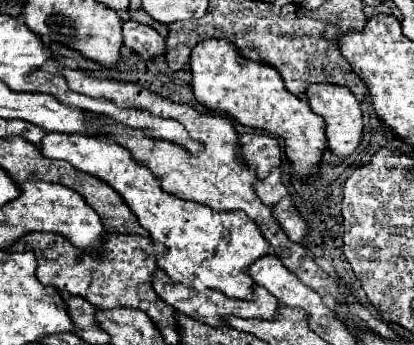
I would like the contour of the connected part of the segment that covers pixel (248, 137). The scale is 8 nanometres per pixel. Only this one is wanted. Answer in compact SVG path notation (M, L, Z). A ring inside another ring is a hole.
M241 134L239 144L245 162L257 170L259 178L267 178L271 168L281 164L281 148L269 134Z

